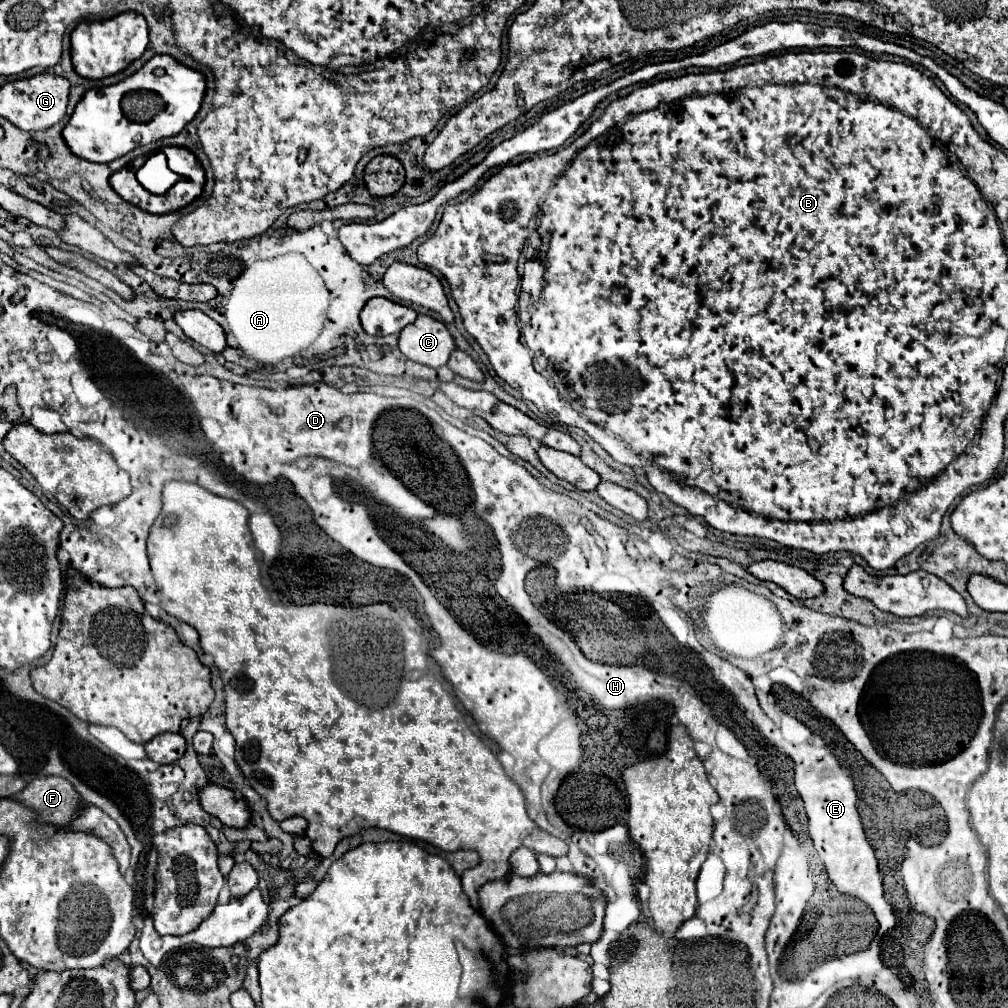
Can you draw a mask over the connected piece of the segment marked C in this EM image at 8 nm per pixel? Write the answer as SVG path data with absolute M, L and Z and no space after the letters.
M418 316L400 332L398 348L412 362L440 368L448 362L456 346L454 338L442 322L430 316Z

